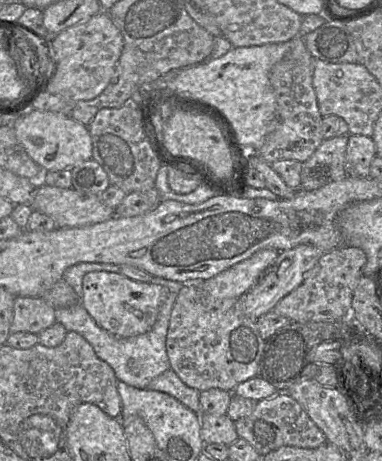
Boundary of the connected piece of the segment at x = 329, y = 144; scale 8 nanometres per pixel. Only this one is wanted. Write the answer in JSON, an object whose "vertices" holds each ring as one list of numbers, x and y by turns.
{"vertices":[[349,136,325,139,315,152,302,163,301,188,319,189,347,177,345,153]]}

